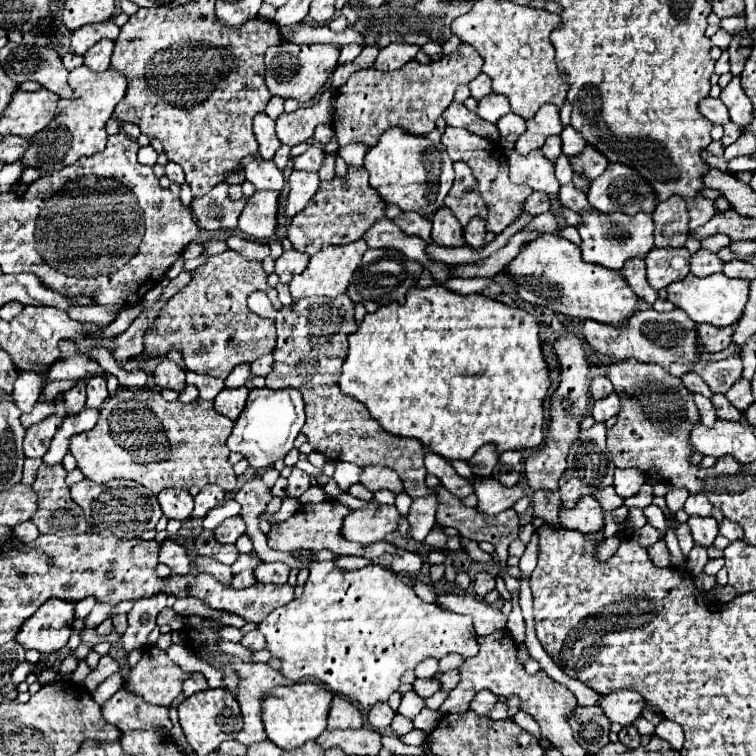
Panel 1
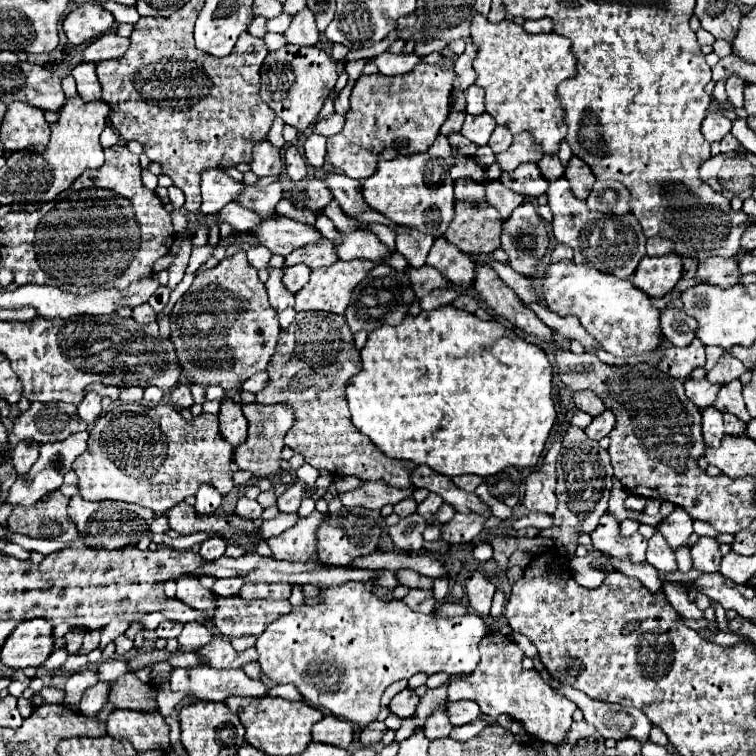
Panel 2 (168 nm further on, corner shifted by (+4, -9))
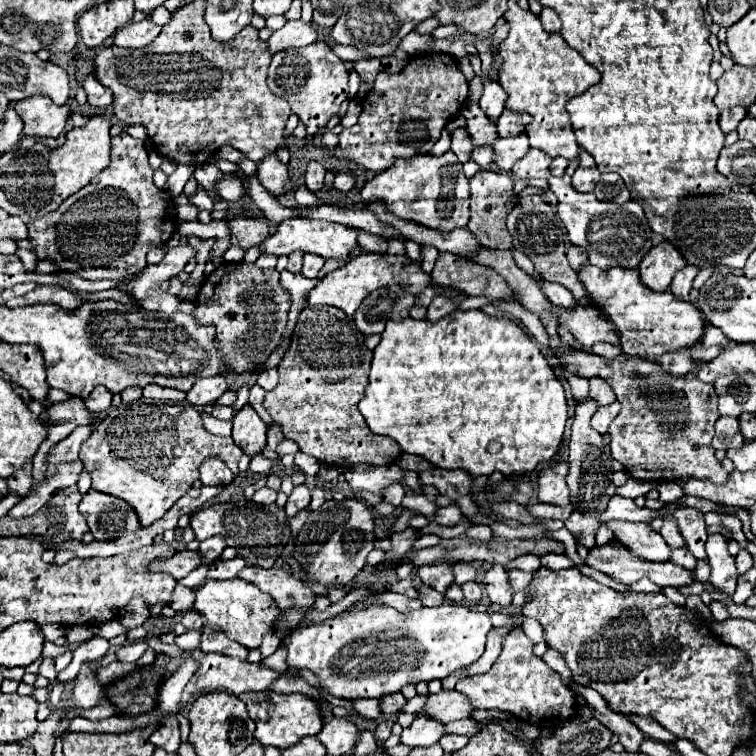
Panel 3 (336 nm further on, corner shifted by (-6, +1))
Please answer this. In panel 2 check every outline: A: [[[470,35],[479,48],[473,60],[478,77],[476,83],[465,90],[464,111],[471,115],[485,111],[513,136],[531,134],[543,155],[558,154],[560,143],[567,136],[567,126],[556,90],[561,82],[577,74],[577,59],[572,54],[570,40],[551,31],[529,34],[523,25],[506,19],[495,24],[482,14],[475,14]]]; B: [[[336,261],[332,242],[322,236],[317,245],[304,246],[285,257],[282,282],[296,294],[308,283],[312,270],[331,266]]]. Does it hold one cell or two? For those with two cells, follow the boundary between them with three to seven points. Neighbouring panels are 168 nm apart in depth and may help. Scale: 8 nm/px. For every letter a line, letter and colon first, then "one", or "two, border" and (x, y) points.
A: two, border (475, 84), (484, 93), (485, 110)
B: two, border (284, 268), (301, 262), (311, 270)

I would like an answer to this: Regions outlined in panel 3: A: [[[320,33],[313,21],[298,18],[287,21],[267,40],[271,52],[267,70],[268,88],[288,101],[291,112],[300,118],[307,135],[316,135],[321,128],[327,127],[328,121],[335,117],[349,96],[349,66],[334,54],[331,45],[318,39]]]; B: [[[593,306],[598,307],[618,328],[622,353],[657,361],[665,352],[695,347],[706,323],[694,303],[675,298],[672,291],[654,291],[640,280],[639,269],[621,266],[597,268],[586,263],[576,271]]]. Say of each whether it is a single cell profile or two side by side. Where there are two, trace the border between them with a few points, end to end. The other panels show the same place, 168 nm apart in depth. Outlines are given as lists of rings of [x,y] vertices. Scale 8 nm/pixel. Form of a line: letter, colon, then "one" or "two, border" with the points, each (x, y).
A: two, border (317, 39), (306, 45), (294, 46), (275, 51), (271, 54)
B: one

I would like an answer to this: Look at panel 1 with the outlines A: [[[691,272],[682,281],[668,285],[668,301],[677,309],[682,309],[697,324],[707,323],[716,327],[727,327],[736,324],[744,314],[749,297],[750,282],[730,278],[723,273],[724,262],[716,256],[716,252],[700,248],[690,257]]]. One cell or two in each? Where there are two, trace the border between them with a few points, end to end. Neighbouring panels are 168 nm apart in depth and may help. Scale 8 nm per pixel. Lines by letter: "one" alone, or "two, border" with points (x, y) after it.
A: two, border (690, 272), (701, 277), (708, 276), (714, 272), (722, 272)

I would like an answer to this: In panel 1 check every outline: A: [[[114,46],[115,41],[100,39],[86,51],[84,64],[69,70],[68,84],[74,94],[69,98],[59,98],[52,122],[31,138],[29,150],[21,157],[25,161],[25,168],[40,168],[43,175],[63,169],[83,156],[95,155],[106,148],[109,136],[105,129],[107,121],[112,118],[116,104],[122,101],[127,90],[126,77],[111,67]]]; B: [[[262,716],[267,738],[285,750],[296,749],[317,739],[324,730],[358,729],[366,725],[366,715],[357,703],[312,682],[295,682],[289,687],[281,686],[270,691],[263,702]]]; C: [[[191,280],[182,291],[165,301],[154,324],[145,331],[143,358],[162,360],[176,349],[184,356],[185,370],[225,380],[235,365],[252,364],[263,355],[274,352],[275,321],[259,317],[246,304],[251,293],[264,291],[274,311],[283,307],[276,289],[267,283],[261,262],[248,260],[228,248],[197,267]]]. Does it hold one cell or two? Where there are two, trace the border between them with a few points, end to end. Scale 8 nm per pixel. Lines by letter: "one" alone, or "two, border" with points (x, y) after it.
A: two, border (84, 64), (94, 70), (104, 70), (110, 66)
B: two, border (333, 694), (329, 704), (326, 722), (327, 729)
C: one

